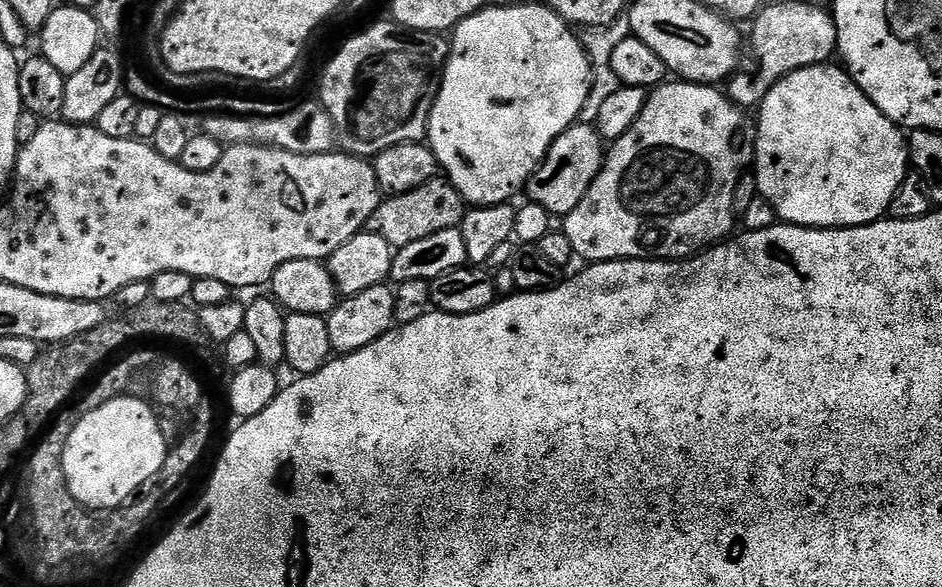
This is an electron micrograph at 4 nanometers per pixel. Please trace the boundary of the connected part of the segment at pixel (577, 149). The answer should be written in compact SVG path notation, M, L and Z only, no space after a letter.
M591 123L571 124L550 146L546 158L536 167L536 173L528 179L526 196L529 201L542 206L553 217L568 216L582 202L590 190L594 178L598 178L606 155L605 141Z

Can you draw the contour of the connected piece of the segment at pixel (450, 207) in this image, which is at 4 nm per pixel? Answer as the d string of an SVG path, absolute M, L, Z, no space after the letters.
M437 178L401 196L388 196L374 210L370 228L386 238L388 245L395 250L410 246L410 242L419 242L421 238L430 238L430 234L459 228L465 211L466 205L458 190L447 179Z

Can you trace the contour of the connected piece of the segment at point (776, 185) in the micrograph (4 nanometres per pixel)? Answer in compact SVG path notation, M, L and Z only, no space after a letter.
M831 63L816 64L813 68L799 68L786 78L782 78L759 104L760 121L757 119L754 124L756 129L755 191L763 196L766 202L770 202L770 206L783 223L794 224L797 228L857 228L874 223L887 213L894 194L898 194L898 186L910 171L910 148L900 125L895 124L890 118L886 118L886 114L882 114L882 110L878 110L878 106L874 106L874 102L870 102L868 95L853 82L843 67L832 67Z

